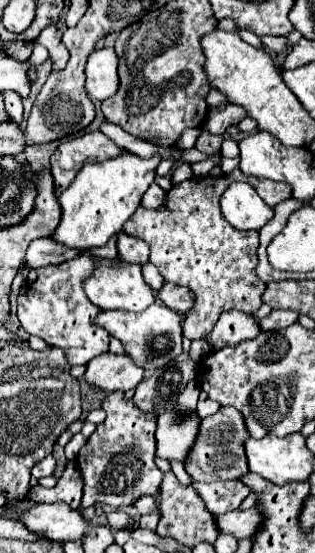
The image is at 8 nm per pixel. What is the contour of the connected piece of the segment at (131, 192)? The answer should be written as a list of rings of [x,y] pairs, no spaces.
[[[122,151],[122,155],[114,159],[84,165],[76,179],[64,189],[64,197],[60,195],[62,221],[54,233],[54,241],[86,251],[90,247],[104,245],[112,235],[120,233],[122,225],[138,209],[142,195],[152,185],[160,161],[162,157],[158,153],[144,159],[130,151]]]

